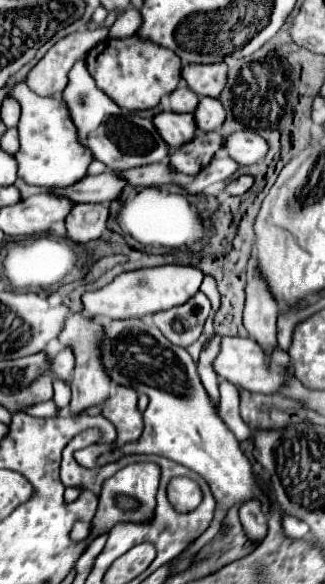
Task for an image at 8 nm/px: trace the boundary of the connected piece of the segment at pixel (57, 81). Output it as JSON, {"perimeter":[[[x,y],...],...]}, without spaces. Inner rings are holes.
{"perimeter":[[[107,27],[83,29],[75,31],[61,41],[57,41],[45,57],[27,73],[25,83],[29,89],[41,97],[59,95],[67,85],[67,73],[75,65],[75,61],[83,59],[97,43],[109,37]]]}

